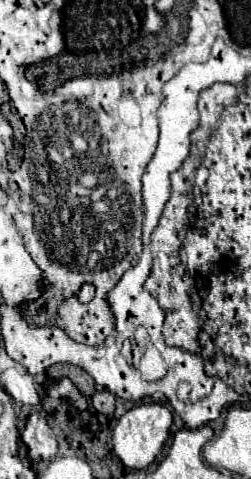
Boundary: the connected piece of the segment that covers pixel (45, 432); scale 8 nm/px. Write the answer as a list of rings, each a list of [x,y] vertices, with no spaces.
[[[32,412],[26,418],[22,442],[26,446],[26,454],[30,460],[52,460],[58,450],[54,432],[40,412]]]

